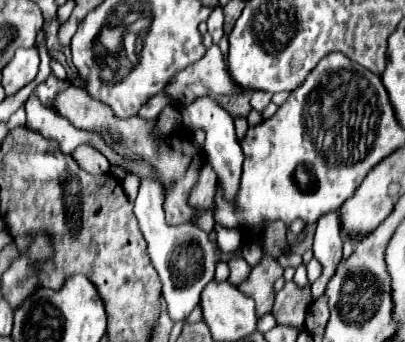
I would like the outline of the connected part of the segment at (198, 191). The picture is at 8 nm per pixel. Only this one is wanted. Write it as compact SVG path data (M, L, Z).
M204 162L202 170L200 170L200 182L196 184L196 188L190 194L190 204L196 208L210 208L212 210L212 202L214 202L214 188L216 188L216 172L212 170L212 166L208 162Z

